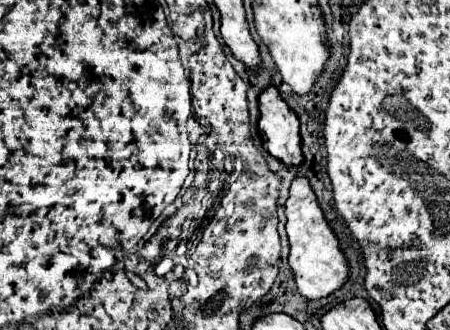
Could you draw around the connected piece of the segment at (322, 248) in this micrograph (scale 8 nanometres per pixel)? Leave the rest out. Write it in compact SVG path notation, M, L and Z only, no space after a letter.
M298 177L292 181L290 197L286 201L286 219L286 233L290 239L288 261L296 277L298 293L310 301L318 301L338 291L348 279L348 259L340 249L340 241L326 221L306 177Z

